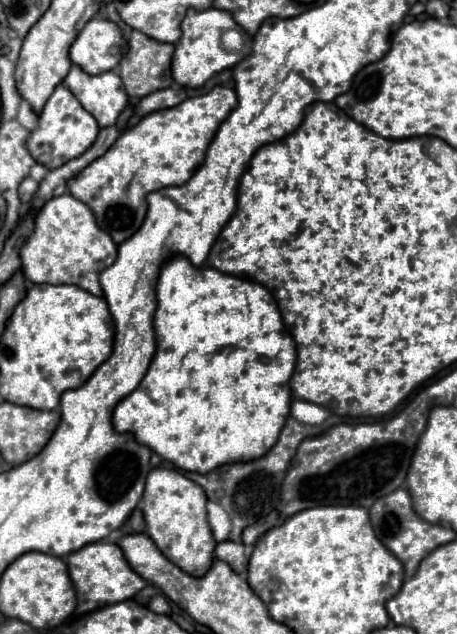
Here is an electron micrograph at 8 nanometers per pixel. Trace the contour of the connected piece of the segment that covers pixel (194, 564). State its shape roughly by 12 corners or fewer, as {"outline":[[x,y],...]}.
{"outline":[[154,468],[140,510],[170,562],[204,576],[216,540],[204,490]]}

